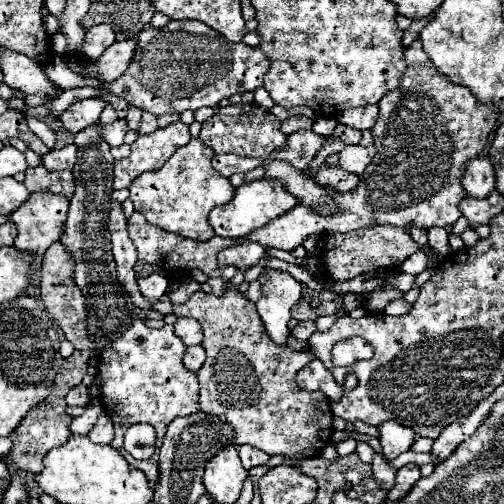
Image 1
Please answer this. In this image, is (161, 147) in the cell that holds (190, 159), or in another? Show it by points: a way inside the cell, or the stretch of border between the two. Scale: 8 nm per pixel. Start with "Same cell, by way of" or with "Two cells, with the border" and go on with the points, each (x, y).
Two cells, with the border (129, 188), (130, 184), (140, 174), (160, 169), (178, 148), (184, 147), (193, 138)

